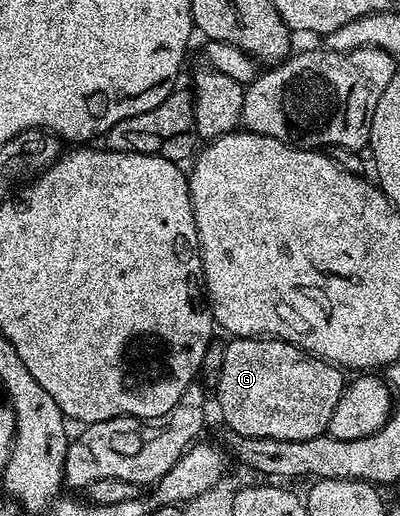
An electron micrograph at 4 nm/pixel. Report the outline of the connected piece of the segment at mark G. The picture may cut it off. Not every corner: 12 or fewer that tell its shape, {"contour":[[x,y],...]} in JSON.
{"contour":[[279,339],[229,340],[231,432],[314,439],[346,377]]}

